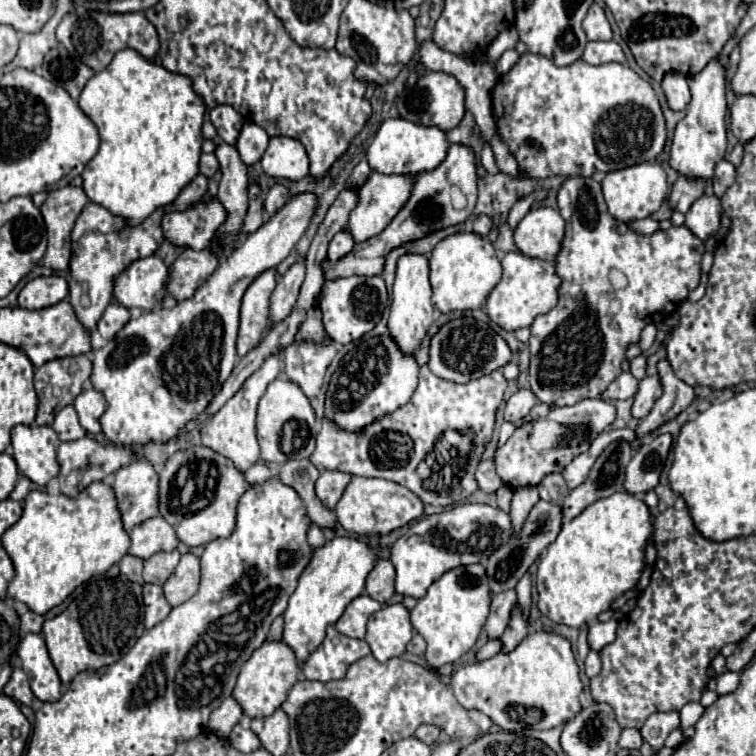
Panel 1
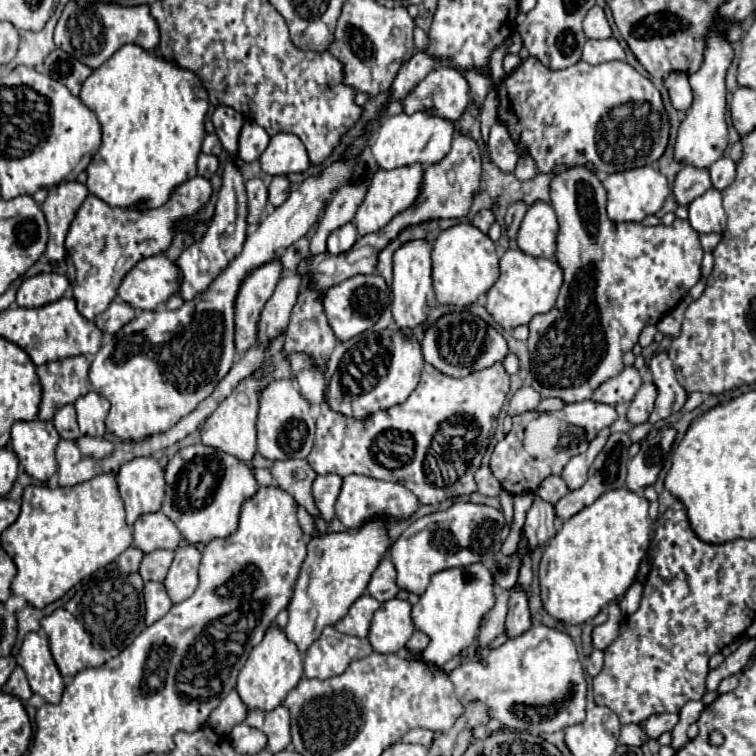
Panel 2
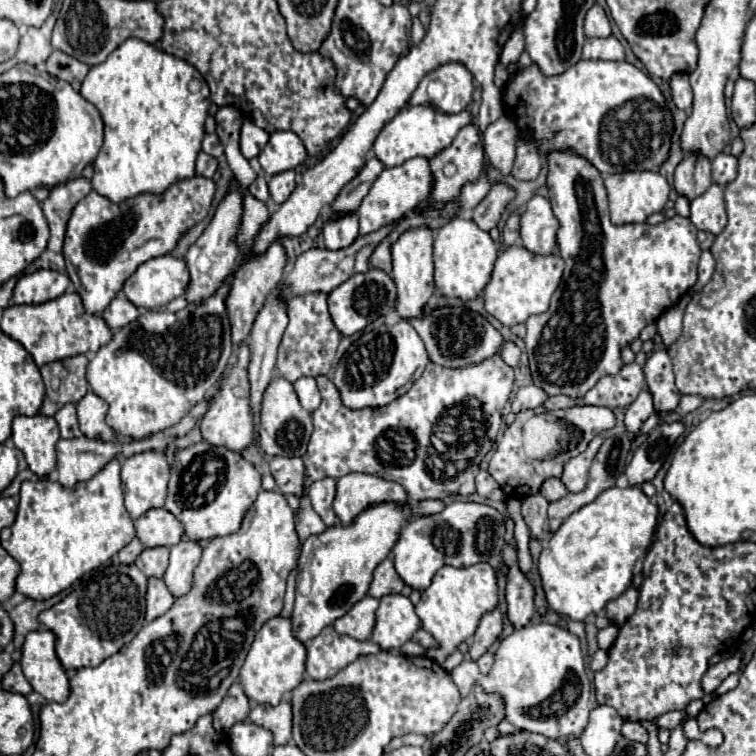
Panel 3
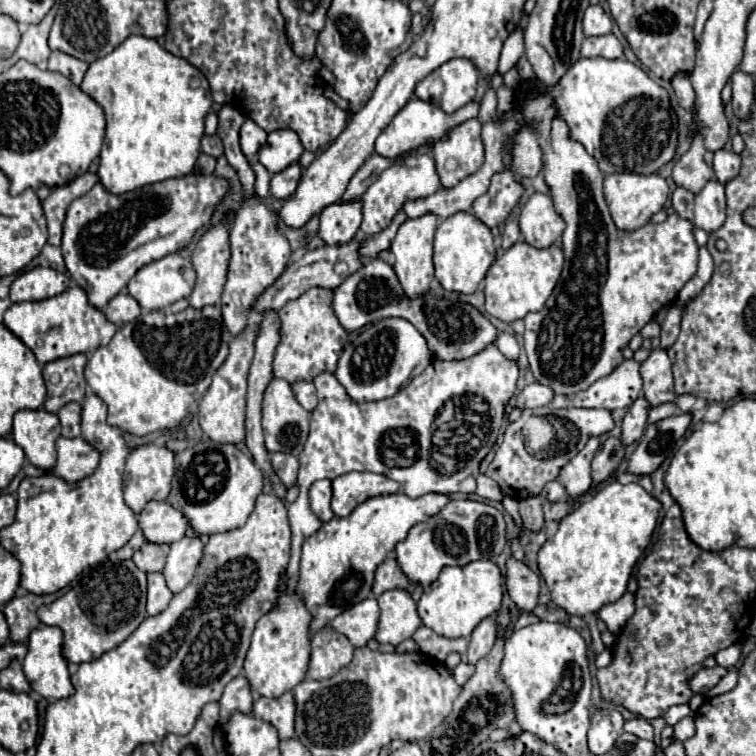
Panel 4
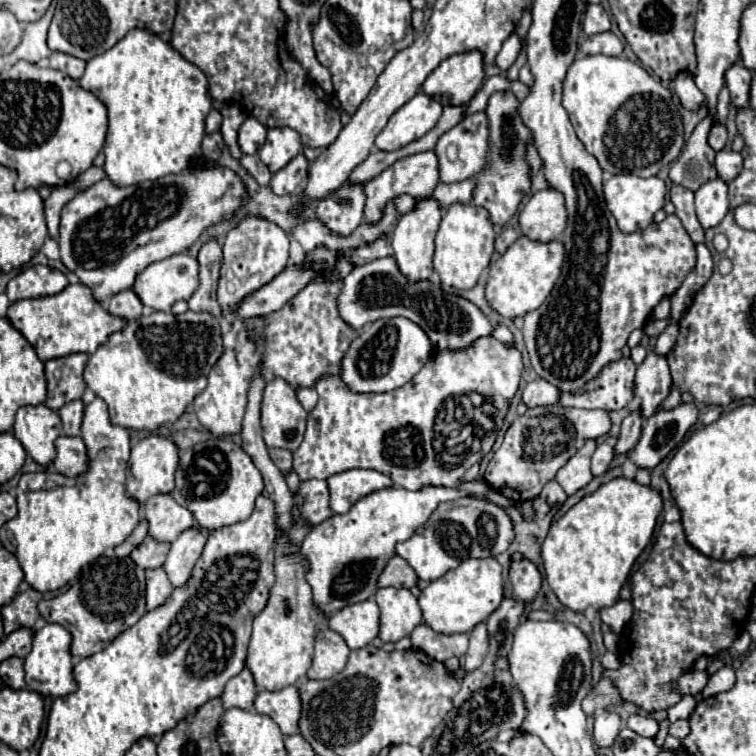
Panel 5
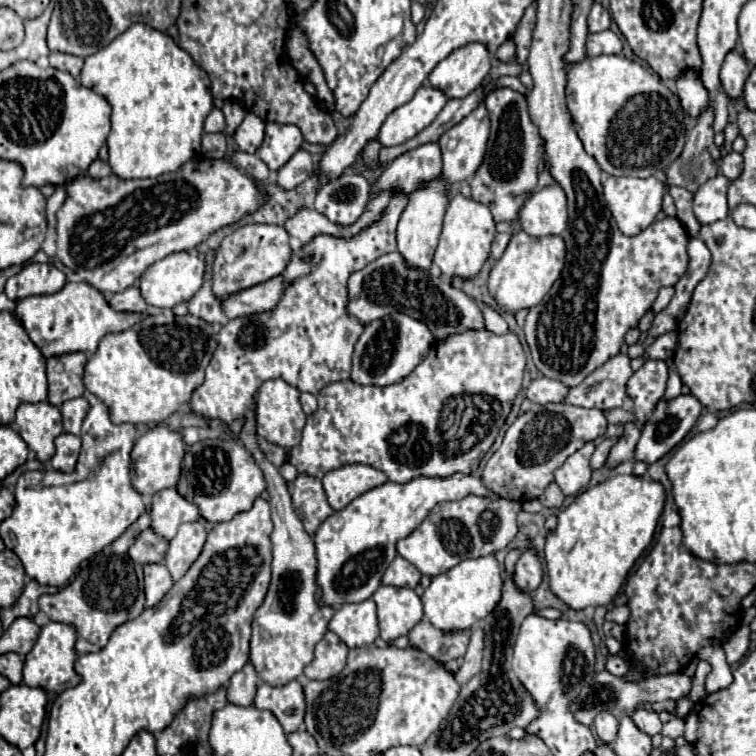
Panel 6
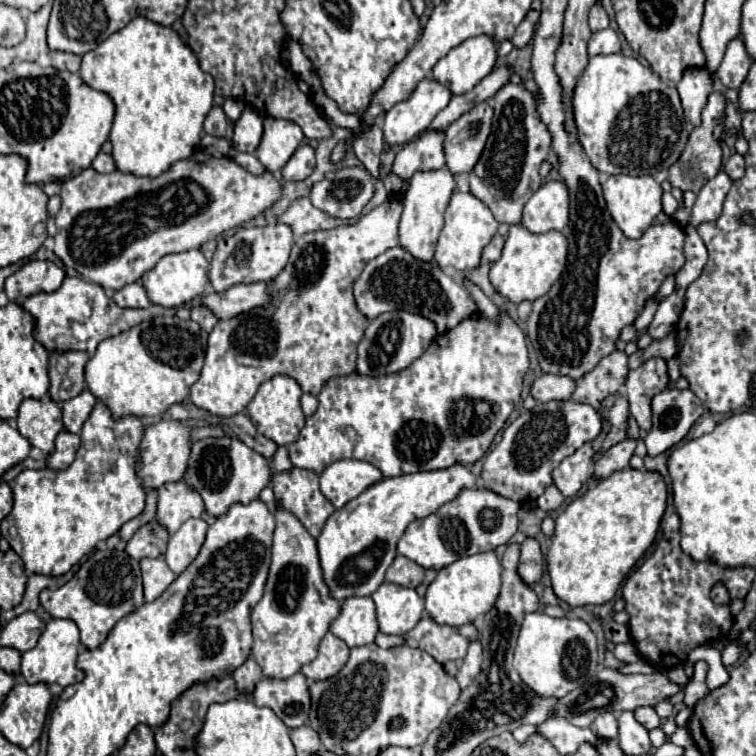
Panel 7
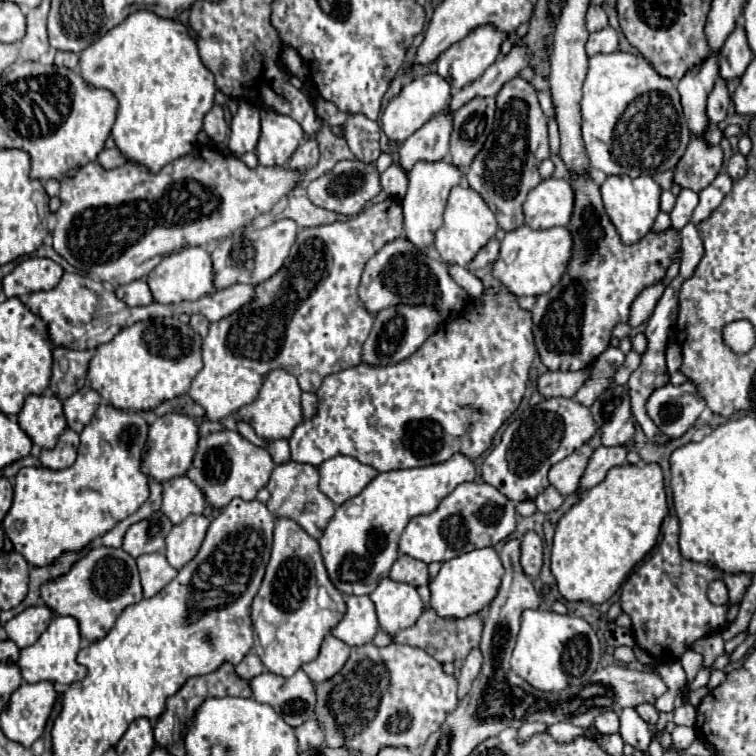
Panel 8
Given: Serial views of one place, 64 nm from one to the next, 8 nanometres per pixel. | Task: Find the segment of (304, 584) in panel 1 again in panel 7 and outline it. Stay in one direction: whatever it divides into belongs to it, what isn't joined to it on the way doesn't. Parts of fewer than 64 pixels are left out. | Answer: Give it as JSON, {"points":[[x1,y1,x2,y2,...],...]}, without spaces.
{"points":[[454,464,454,468,438,472,384,478,350,500,344,508,334,510,316,540,322,576,330,596,340,602,352,596,370,596,384,582,384,574,396,558,396,542,406,532,408,524,436,512,444,502,458,498,464,488,478,488,478,478,470,468]]}

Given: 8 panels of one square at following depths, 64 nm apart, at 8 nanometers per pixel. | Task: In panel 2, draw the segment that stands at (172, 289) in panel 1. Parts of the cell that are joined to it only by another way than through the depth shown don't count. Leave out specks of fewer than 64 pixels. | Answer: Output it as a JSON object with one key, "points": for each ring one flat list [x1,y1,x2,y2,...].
{"points":[[228,154,224,160,224,174,222,174,222,188,218,192,218,204,214,220,208,226,206,236,200,242,194,242,190,248,186,248,178,258,178,268,182,272,178,296,182,300,192,300,198,292,204,292,208,284,218,276,222,268,242,250,246,240,246,214,248,214,248,200,246,200,246,188,244,188,244,176,242,170,236,166,234,156]]}

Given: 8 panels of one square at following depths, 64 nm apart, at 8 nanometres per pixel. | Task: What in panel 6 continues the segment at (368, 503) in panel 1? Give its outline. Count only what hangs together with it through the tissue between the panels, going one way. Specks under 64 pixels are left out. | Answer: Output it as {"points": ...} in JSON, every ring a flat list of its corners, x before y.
{"points":[[350,464,336,470,330,470,324,478,324,490,328,496,330,506,340,512,344,510,354,498,366,494,368,490,382,486,388,482,388,476,372,466,366,464]]}

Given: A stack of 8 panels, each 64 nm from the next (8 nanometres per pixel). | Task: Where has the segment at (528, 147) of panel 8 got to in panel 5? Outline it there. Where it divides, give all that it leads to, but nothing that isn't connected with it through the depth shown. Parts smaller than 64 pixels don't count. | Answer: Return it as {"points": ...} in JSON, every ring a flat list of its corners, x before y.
{"points":[[512,90,494,92,486,106,486,114,490,122,490,154,488,154,490,166,476,176,478,188,474,190,472,204,488,210,490,222,498,226,504,226,514,216,524,194,530,192,530,168,524,160,524,150,526,150,524,142,532,138,532,132,522,124,522,120,518,120,516,108,518,108,518,98,512,94]]}

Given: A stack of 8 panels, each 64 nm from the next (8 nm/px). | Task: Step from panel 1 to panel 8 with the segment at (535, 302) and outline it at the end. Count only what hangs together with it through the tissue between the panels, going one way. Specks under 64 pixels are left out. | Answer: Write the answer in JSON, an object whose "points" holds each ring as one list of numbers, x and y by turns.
{"points":[[524,224,512,232,506,232,506,238,500,246,500,256,492,266,492,276,518,298,548,294,566,270,566,264,570,260,570,248,572,240,566,228,548,228,538,232]]}

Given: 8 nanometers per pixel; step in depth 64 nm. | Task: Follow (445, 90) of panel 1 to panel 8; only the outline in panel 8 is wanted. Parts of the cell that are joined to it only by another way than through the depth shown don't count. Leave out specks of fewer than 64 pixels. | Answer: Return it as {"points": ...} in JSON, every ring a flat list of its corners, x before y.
{"points":[[482,26,464,40,450,46,436,62,436,74,446,78,452,88,464,88,478,80,500,54,504,34,494,26]]}

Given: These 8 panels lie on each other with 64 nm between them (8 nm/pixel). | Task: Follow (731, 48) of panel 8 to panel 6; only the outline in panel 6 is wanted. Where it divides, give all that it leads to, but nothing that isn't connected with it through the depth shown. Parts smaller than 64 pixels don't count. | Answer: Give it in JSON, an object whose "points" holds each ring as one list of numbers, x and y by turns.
{"points":[[734,50,734,52,730,52,730,56,726,56,726,60,722,64,720,80,722,80,722,88,726,90,726,94,732,100,742,100,744,84,746,84,750,72,752,72,752,66,746,64,742,54,738,54]]}

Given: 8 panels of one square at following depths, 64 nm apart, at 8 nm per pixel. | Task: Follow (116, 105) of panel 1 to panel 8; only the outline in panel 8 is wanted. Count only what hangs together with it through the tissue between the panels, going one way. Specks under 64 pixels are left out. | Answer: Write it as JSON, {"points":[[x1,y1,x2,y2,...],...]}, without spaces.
{"points":[[146,10,130,14,118,28,86,48,80,54,80,76,116,96,118,114,112,128,116,148,126,162,140,164,152,174,192,152,216,92,214,76,202,64,188,28]]}

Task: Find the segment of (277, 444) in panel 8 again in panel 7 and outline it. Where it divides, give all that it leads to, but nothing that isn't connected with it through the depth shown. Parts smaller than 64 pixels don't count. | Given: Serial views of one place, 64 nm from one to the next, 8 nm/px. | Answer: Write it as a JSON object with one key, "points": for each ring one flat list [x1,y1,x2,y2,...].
{"points":[[280,446,278,452,274,454,274,470,282,472,282,474,292,470,292,464,290,464,290,458,288,458,288,450,284,446]]}

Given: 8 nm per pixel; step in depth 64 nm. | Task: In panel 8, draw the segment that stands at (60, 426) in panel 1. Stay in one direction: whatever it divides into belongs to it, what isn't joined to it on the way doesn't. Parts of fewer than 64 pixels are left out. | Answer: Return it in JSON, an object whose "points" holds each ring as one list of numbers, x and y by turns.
{"points":[[84,386,74,396,70,396,64,402,64,416,68,428,72,428,74,432,82,432,82,428,92,420,98,404,100,404,100,396,90,386]]}

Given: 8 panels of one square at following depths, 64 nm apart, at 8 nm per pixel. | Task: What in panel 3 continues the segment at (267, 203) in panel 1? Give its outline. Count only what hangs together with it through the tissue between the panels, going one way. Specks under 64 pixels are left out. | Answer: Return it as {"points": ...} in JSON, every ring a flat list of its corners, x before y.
{"points":[[290,170,290,172,280,172,270,180,270,184,268,184,270,186,270,198,276,204,282,204,292,194,292,190,296,188,294,178,296,178,296,174,294,174,294,170]]}

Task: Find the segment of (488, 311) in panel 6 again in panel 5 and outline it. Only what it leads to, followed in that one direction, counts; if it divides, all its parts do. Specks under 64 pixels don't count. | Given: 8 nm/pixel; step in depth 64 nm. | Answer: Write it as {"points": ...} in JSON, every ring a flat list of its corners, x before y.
{"points":[[498,324,498,326,494,328,492,336,494,336,498,342,502,342,504,346,514,348,514,336,512,336,512,332,510,332,510,330,508,330,504,324]]}

